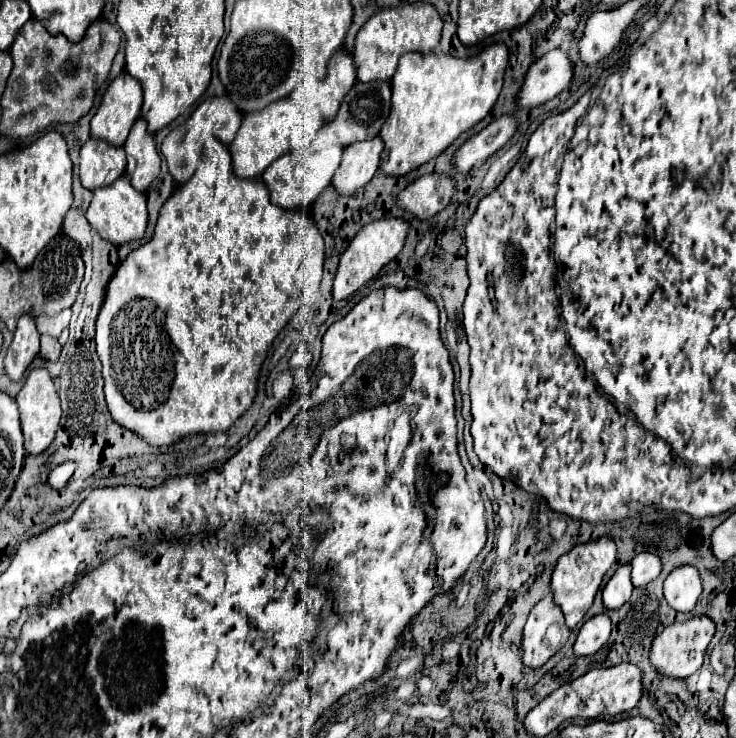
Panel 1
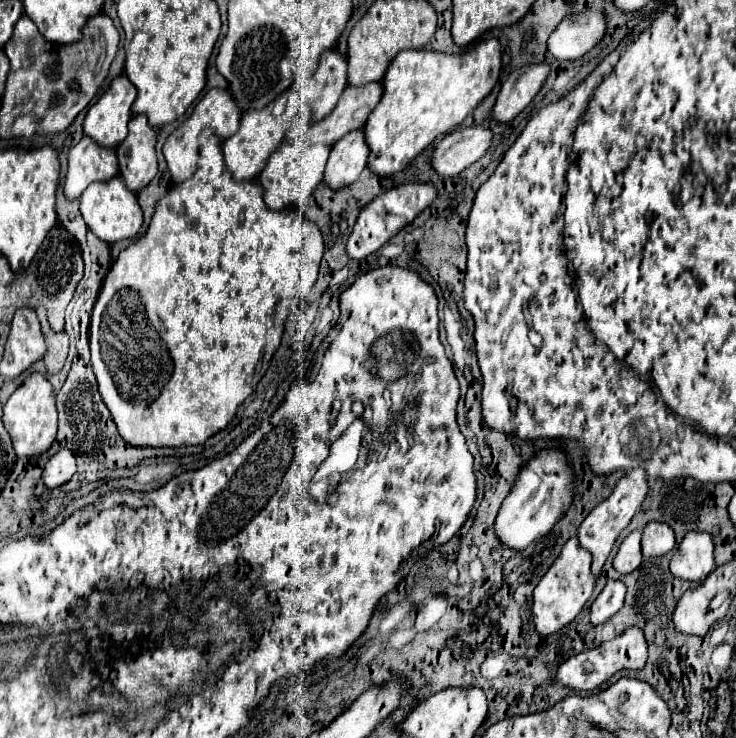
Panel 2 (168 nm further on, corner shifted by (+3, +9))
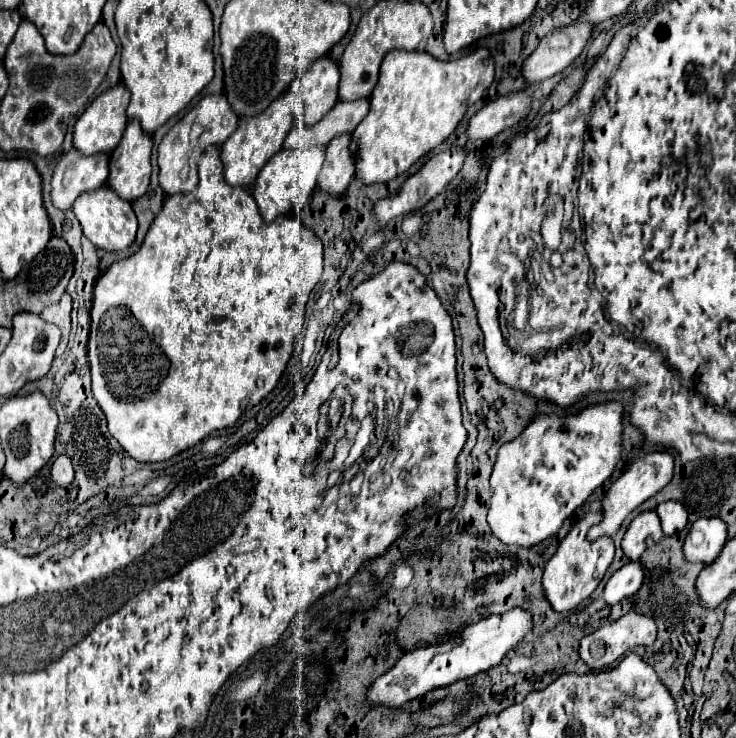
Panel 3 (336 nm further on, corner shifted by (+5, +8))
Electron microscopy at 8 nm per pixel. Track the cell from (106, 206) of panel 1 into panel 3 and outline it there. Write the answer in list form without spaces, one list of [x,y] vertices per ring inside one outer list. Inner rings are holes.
[[[102,186],[98,190],[92,192],[84,192],[72,206],[72,212],[76,214],[84,236],[100,250],[124,250],[128,248],[134,238],[136,238],[136,230],[138,230],[138,222],[134,216],[134,210],[130,206],[130,202],[122,200],[114,190],[110,190],[108,186]]]

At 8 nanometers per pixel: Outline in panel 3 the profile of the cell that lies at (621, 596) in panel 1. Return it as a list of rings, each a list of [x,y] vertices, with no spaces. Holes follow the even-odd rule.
[[[654,510],[650,512],[642,512],[638,514],[632,524],[628,526],[624,538],[622,538],[622,552],[630,562],[636,562],[642,552],[650,546],[656,544],[662,538],[662,530],[660,530],[660,520],[656,516]]]

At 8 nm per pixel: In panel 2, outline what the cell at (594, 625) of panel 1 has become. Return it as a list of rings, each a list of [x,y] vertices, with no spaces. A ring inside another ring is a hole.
[[[608,581],[606,587],[602,589],[602,593],[594,599],[592,607],[590,607],[590,619],[594,625],[600,625],[604,621],[608,621],[614,613],[620,611],[620,607],[624,605],[624,597],[626,597],[626,585],[624,581]]]

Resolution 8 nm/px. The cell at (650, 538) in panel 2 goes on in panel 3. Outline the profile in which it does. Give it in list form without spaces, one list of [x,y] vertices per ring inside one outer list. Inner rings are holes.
[[[662,502],[656,508],[656,514],[660,518],[660,526],[662,526],[664,536],[678,534],[688,524],[688,512],[684,506],[680,506],[680,502]]]

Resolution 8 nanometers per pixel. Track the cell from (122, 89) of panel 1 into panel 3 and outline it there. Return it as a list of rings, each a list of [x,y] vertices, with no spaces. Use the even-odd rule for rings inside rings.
[[[116,84],[114,88],[100,94],[86,108],[86,112],[78,118],[78,122],[74,126],[74,148],[82,150],[82,154],[86,154],[86,156],[96,154],[96,152],[110,154],[120,144],[122,134],[126,130],[126,124],[128,124],[126,108],[128,108],[128,90],[122,84]]]

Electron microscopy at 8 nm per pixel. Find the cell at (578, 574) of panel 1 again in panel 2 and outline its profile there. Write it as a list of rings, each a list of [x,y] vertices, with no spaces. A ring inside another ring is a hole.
[[[642,467],[632,469],[630,473],[626,473],[614,487],[612,495],[608,499],[604,499],[600,505],[596,505],[592,509],[592,513],[582,521],[580,529],[578,529],[578,537],[584,549],[588,549],[592,553],[592,569],[596,575],[600,575],[600,569],[604,565],[604,561],[608,559],[614,541],[618,539],[618,535],[622,533],[622,529],[630,523],[630,519],[636,515],[636,511],[640,509],[640,505],[644,503],[648,495],[648,479],[646,479],[646,471]]]

